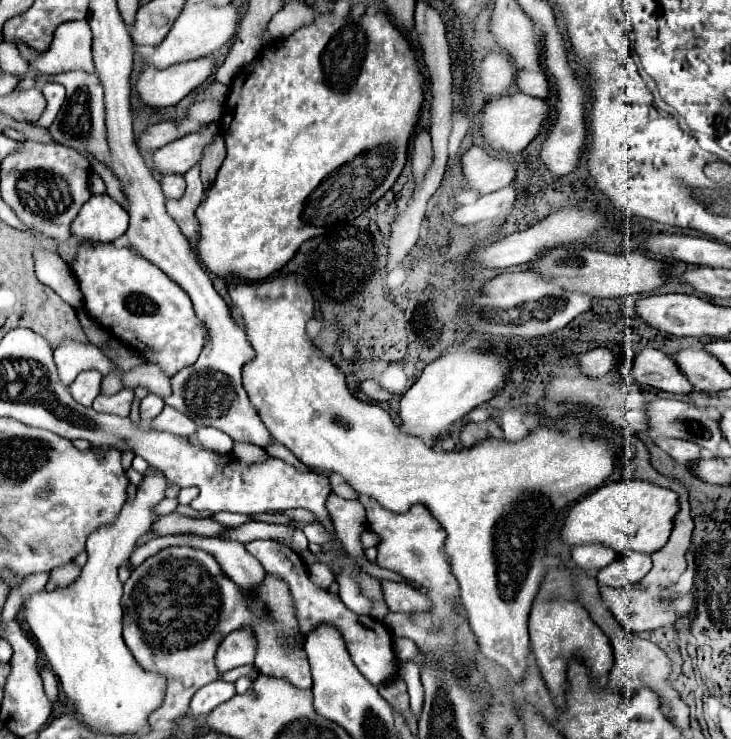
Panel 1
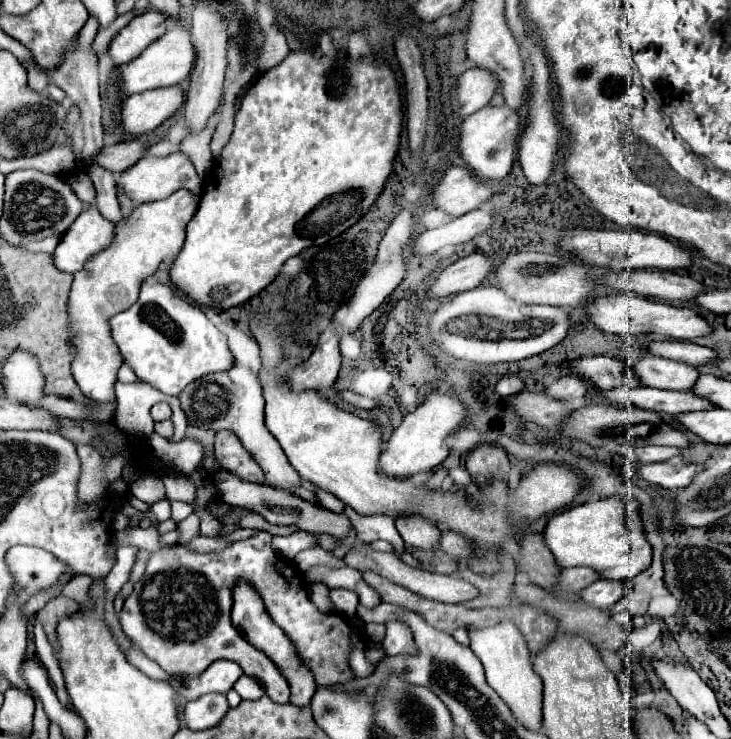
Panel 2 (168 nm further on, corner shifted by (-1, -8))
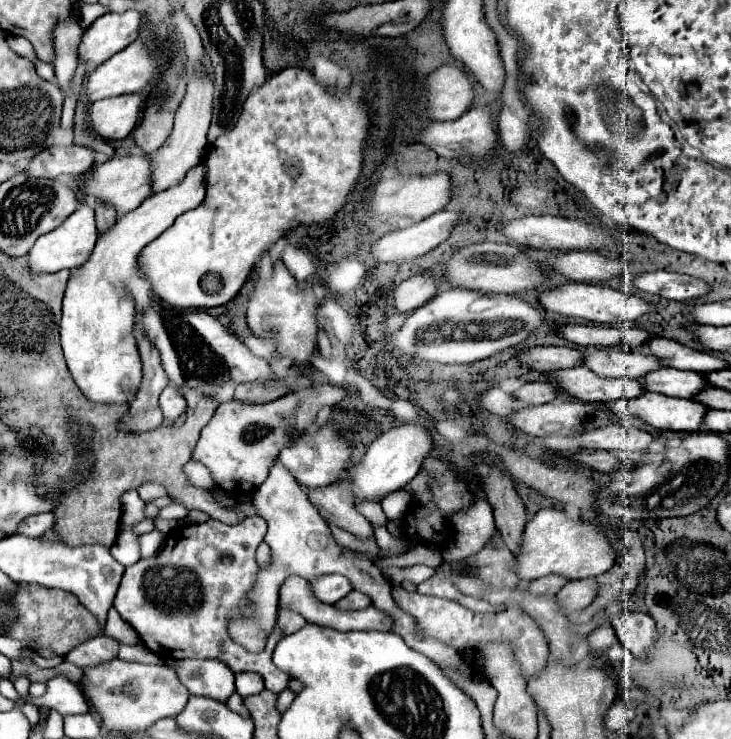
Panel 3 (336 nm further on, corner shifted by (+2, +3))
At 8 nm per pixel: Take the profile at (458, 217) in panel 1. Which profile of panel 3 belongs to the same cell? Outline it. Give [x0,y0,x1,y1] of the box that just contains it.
[371,211,459,263]

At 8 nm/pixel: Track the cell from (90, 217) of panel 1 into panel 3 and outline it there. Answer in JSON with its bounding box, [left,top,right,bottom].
[27,203,97,275]

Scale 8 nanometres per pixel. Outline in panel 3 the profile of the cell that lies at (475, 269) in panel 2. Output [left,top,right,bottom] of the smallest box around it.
[393,273,437,313]

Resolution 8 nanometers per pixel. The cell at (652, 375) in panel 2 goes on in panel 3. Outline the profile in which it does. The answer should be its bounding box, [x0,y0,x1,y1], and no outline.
[583,347,659,379]

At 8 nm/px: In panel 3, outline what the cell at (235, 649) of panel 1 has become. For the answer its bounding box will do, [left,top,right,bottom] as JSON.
[175,659,235,703]

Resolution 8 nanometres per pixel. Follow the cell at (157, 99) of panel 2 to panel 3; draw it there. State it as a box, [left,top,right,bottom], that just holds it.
[87,93,143,141]

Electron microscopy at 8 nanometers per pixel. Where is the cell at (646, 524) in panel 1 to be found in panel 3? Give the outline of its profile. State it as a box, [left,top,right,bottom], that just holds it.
[515,509,617,581]

